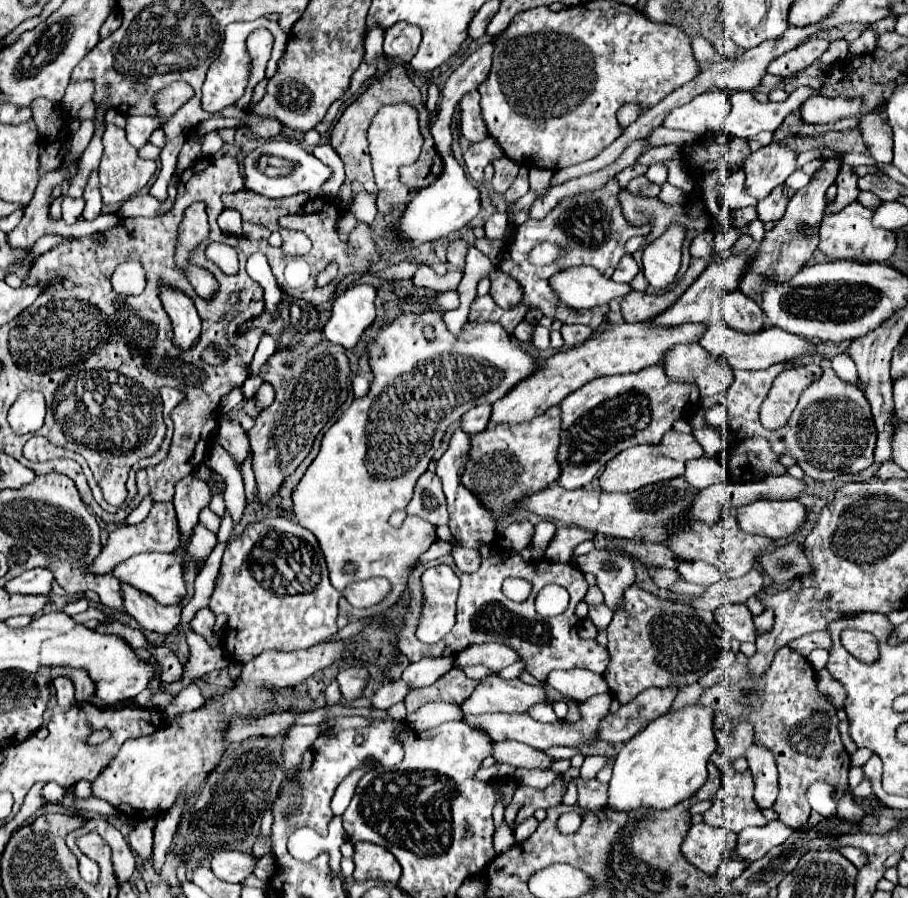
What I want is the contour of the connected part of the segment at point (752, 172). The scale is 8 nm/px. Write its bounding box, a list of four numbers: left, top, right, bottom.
[741,142,797,200]

